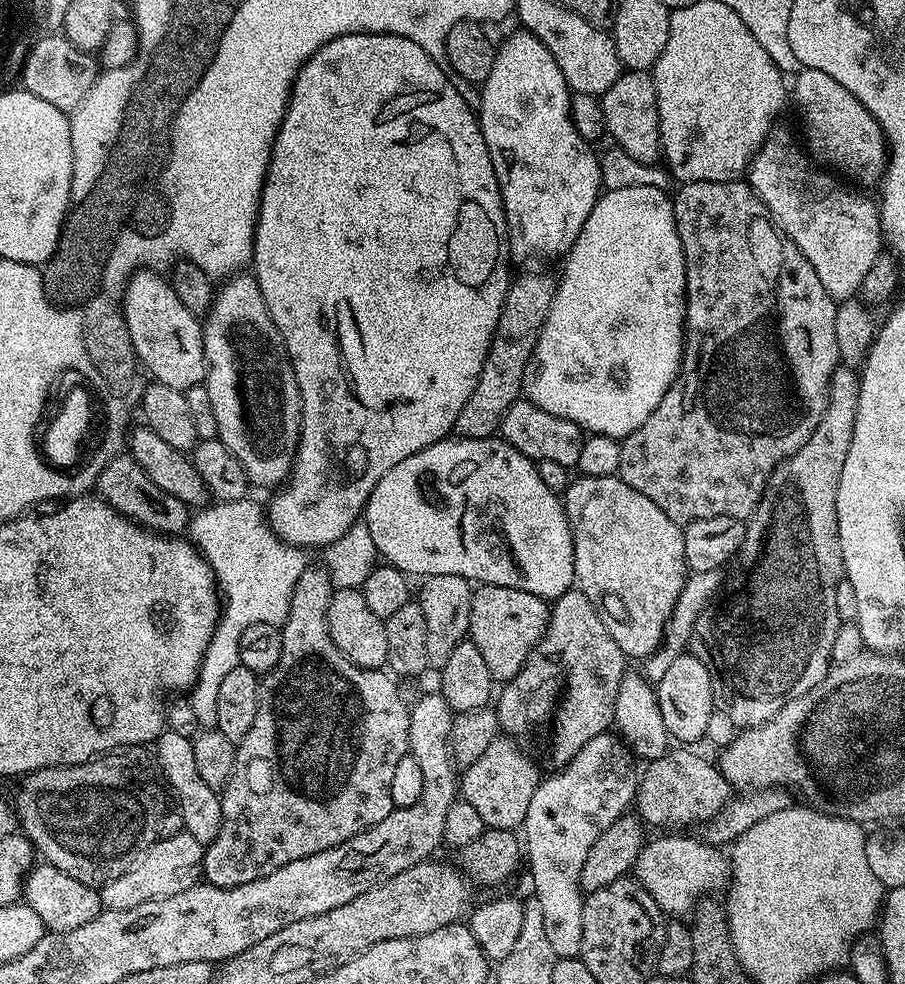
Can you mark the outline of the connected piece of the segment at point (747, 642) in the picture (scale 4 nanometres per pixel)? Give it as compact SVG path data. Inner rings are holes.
M852 366L836 368L830 382L828 405L826 406L826 414L822 414L822 422L818 422L814 434L810 434L810 438L806 438L804 445L797 452L786 457L770 474L758 506L752 511L744 525L744 541L738 553L738 561L740 560L741 570L748 573L741 580L732 580L729 584L727 581L721 587L712 603L704 607L702 614L698 614L698 618L692 627L692 635L688 637L688 648L691 655L696 656L698 662L702 662L702 666L706 666L706 670L710 670L713 705L719 711L721 708L737 724L735 726L737 729L753 728L762 722L766 722L774 714L778 714L778 710L787 700L798 698L802 694L806 694L806 690L818 686L818 682L824 680L824 675L828 673L832 664L834 634L838 634L842 623L839 608L835 601L835 590L844 576L844 559L840 553L840 531L838 530L838 514L836 513L836 491L838 490L838 482L842 478L842 465L845 464L846 454L850 450L850 438L852 437L854 418L856 417L856 395L858 393L860 393L860 382L857 369Z

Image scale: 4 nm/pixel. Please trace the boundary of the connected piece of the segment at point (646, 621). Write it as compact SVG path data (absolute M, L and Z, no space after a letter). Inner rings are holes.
M577 475L562 493L562 503L572 531L574 570L579 591L590 598L606 630L610 630L610 638L618 642L625 657L647 658L659 648L664 638L664 627L686 579L683 527L666 518L666 514L662 514L646 494L638 494L634 486L626 486L619 475L602 478Z

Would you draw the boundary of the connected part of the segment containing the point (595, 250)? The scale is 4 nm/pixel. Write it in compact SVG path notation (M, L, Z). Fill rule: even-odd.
M626 186L626 190L605 191L597 200L594 210L590 210L590 218L586 218L574 246L563 257L562 264L564 273L559 273L550 314L544 319L534 354L530 354L530 362L524 371L523 395L534 406L546 410L546 414L558 414L558 418L566 418L582 430L597 436L623 438L638 430L638 426L642 426L642 422L646 422L646 418L658 410L658 402L662 402L666 390L674 382L680 370L680 357L684 355L686 274L682 242L678 238L678 226L672 209L672 196L665 189L654 186Z

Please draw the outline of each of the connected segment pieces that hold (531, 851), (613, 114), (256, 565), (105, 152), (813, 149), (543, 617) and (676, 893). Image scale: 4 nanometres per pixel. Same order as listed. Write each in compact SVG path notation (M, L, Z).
M611 731L603 732L590 738L590 742L586 742L586 746L582 746L582 750L578 750L578 754L574 754L572 761L564 768L548 774L552 776L545 775L534 790L534 798L530 798L530 806L522 825L522 848L526 853L526 868L528 864L528 872L532 875L531 895L538 906L542 906L546 938L557 958L580 955L584 905L580 875L584 872L586 854L590 854L590 846L598 842L598 834L602 834L606 826L610 826L633 807L638 783L638 767L635 763L637 761L632 752L619 735Z
M621 71L620 76L599 97L604 115L604 126L609 137L613 136L615 143L630 158L638 158L647 164L657 163L660 131L658 130L658 110L656 109L656 91L654 82L648 72Z
M247 496L211 503L191 517L186 529L192 543L200 549L201 556L216 575L222 597L222 615L216 622L212 641L206 646L196 683L190 689L192 716L204 730L216 727L218 689L226 674L240 664L238 641L246 626L254 622L283 625L288 619L294 586L310 564L310 560L304 557L307 556L305 549L295 548L281 540L268 523L265 507L252 499Z
M133 62L126 67L105 69L97 75L85 98L69 117L70 124L70 144L71 144L71 196L75 203L86 198L94 190L95 183L102 176L109 154L112 152L113 142L121 130L121 123L124 121L124 112L129 104L133 91L136 89L143 76L143 67L139 63Z
M801 69L794 80L796 82L794 90L792 86L792 98L794 96L797 106L802 109L809 153L821 163L833 163L838 168L836 170L843 175L848 174L866 184L875 185L883 177L888 153L887 140L877 120L844 86L838 85L834 78L823 73L822 70Z
M481 584L473 591L470 610L470 638L478 646L490 670L493 681L507 682L522 670L532 648L544 637L550 615L549 601L541 596L526 594L526 590L514 590L510 586Z
M660 836L657 840L649 839L636 858L634 879L644 887L646 894L650 894L650 898L654 898L665 917L684 918L696 907L697 900L723 893L727 889L730 883L730 860L725 853L723 856L720 852L723 851L719 847L700 838L695 840L692 836Z

